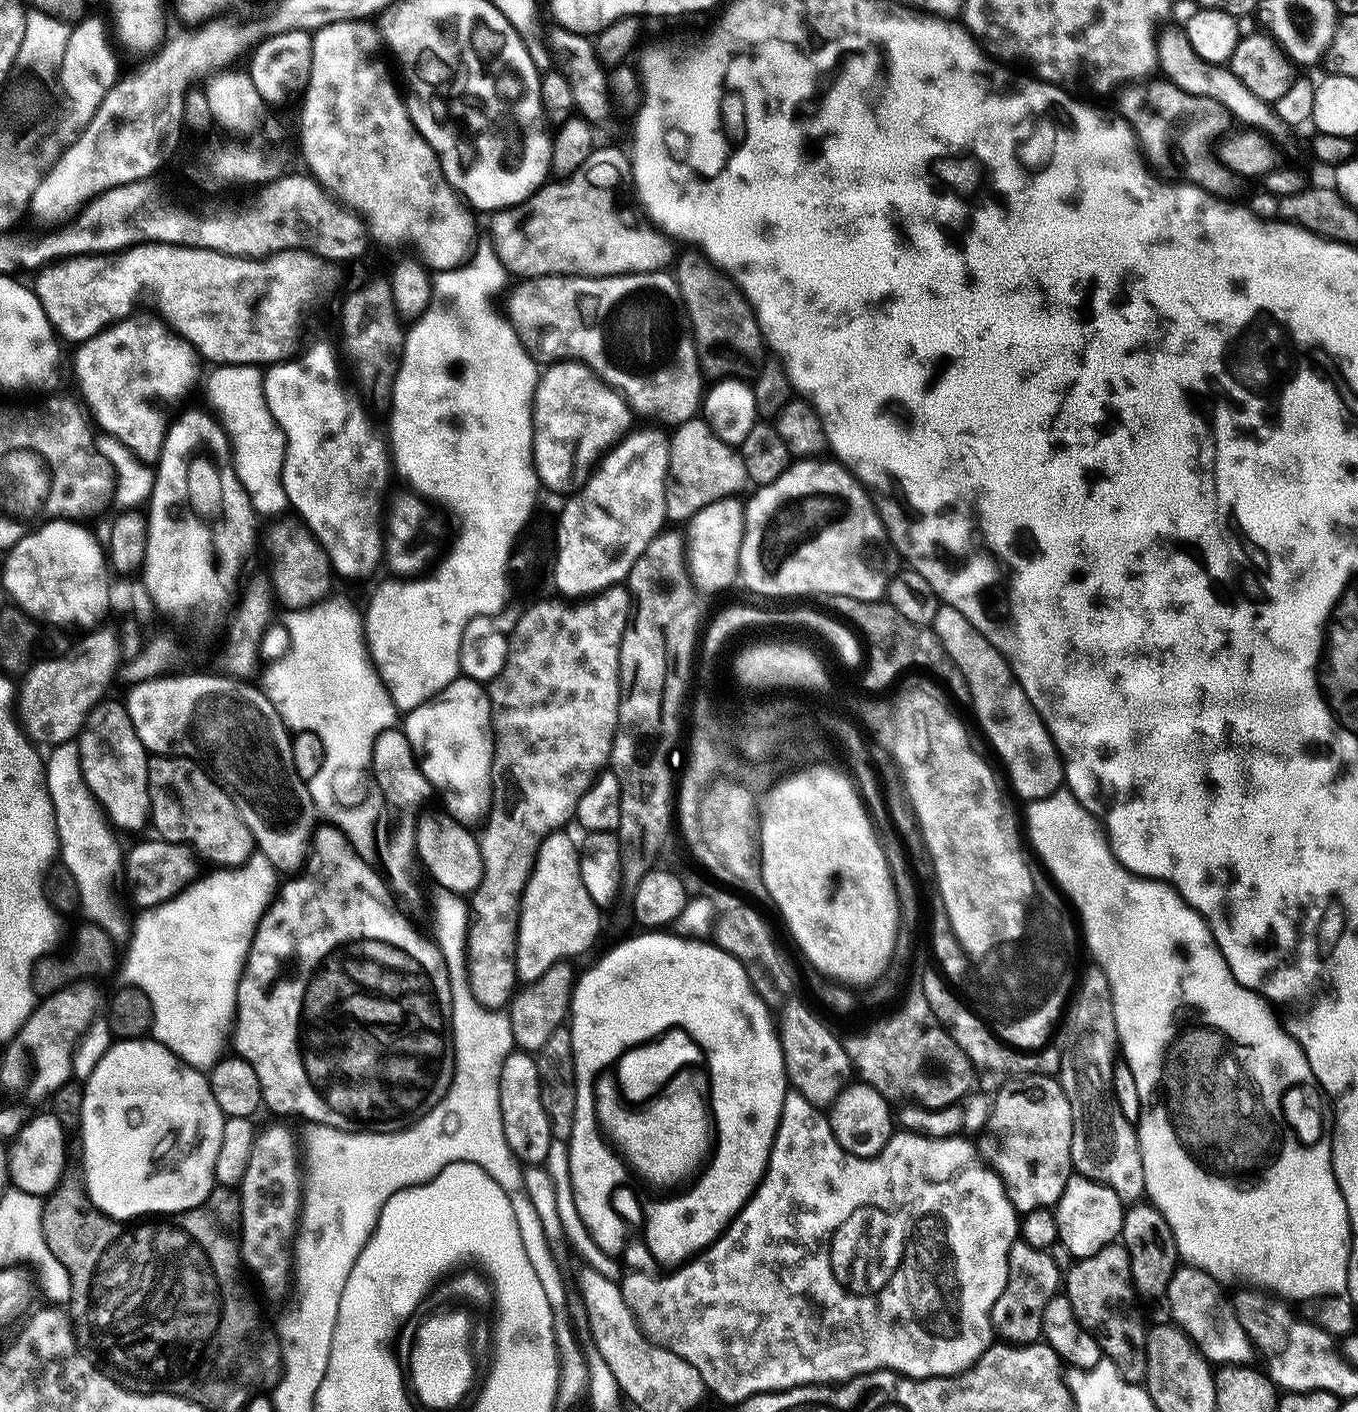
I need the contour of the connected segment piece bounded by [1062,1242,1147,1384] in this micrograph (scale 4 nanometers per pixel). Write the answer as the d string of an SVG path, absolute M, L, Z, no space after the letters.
M1123 1243L1107 1244L1098 1254L1081 1256L1067 1268L1062 1280L1062 1292L1067 1296L1078 1322L1098 1342L1101 1353L1118 1366L1122 1378L1139 1384L1146 1375L1146 1323L1140 1313L1136 1287L1132 1285L1130 1254Z

